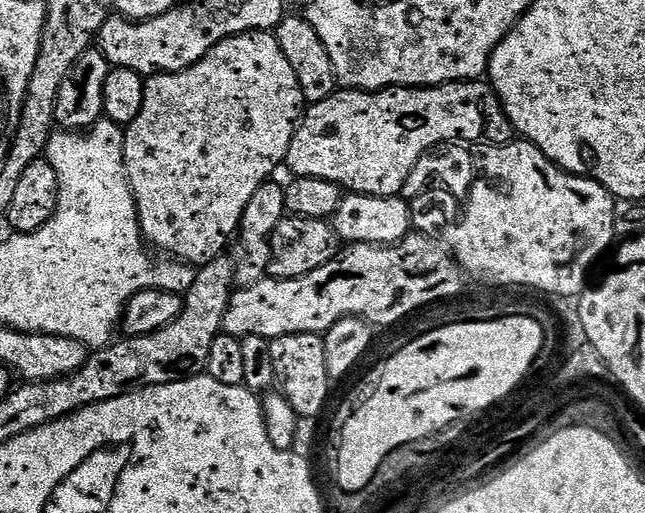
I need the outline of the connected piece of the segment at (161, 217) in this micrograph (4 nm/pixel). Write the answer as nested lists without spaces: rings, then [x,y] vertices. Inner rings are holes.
[[[271,31],[267,32],[243,32],[237,36],[226,38],[218,42],[198,61],[194,66],[190,66],[181,72],[158,72],[155,76],[149,76],[144,81],[144,101],[142,110],[134,122],[130,122],[124,128],[124,165],[128,181],[132,187],[132,193],[136,199],[136,209],[140,219],[140,229],[145,241],[153,249],[161,248],[164,252],[169,252],[169,257],[177,261],[199,266],[208,264],[214,258],[225,255],[228,239],[237,235],[240,219],[246,210],[246,205],[250,203],[250,198],[254,198],[254,190],[258,186],[269,183],[276,172],[276,167],[283,165],[288,159],[290,142],[296,133],[296,127],[300,124],[300,118],[306,111],[306,101],[302,94],[302,86],[298,86],[298,77],[294,74],[294,69],[290,67],[290,62],[286,62],[286,54],[282,54],[282,46],[278,46],[275,35]]]

